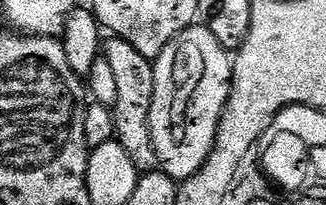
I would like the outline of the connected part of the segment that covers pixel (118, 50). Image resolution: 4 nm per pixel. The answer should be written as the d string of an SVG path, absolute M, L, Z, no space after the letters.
M110 35L103 44L103 54L111 65L111 71L115 77L117 100L113 104L113 121L117 131L116 140L127 155L139 174L158 171L157 155L155 154L155 142L151 142L151 98L153 97L153 61L143 58L131 42L127 42L121 36Z

